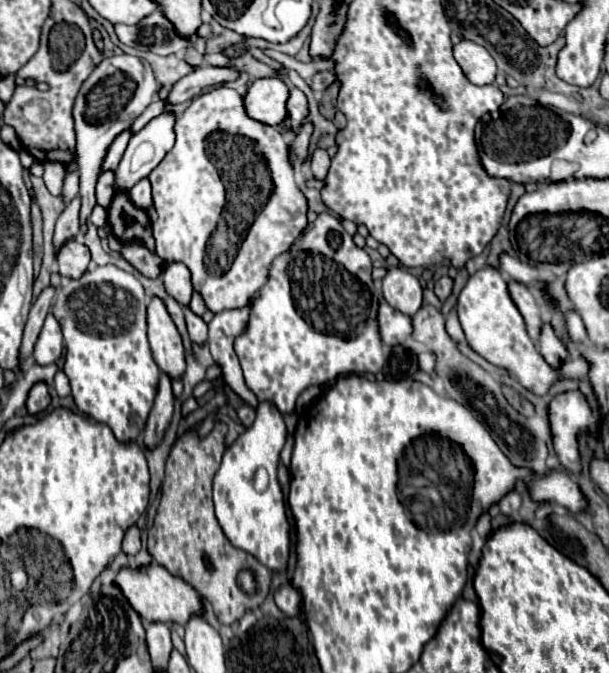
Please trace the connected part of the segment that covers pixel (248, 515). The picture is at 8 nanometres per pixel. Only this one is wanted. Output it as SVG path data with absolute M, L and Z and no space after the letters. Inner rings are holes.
M260 402L256 408L254 424L238 436L238 440L226 448L222 464L214 476L214 508L216 518L232 546L250 552L272 572L286 570L290 556L290 524L286 518L284 496L276 480L278 454L286 440L286 426L280 410L272 402ZM258 468L266 468L270 484L264 492L254 488L254 474Z

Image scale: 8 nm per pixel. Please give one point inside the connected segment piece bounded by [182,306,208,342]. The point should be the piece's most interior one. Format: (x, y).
(197, 328)

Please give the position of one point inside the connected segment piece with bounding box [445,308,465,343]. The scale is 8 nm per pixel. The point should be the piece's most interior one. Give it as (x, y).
(453, 327)

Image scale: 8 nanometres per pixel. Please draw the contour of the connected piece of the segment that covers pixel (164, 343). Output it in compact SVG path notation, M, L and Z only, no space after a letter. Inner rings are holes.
M154 296L148 304L148 340L160 370L170 378L180 378L186 368L182 338L158 296Z

